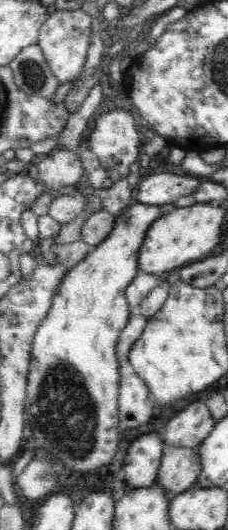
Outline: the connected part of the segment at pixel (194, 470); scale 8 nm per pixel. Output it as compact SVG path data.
M163 446L163 454L160 458L159 478L155 482L164 488L169 497L175 496L177 493L187 491L196 482L197 475L200 471L200 458L195 449Z

